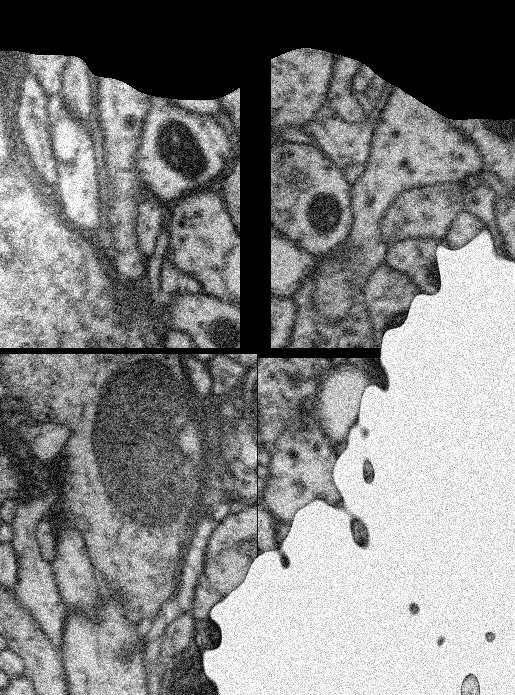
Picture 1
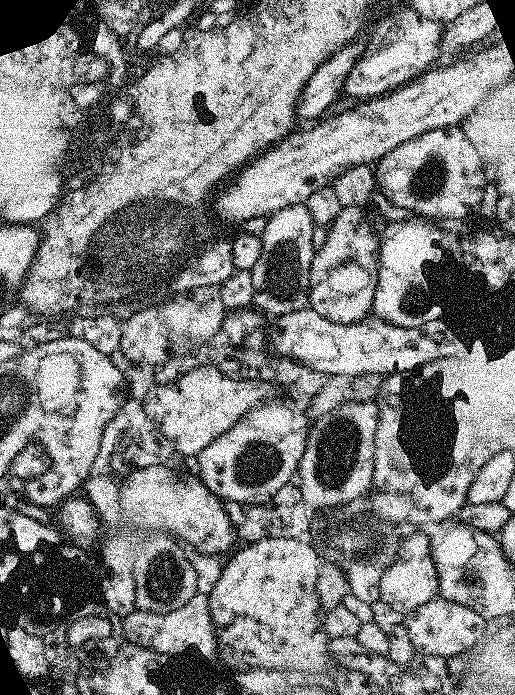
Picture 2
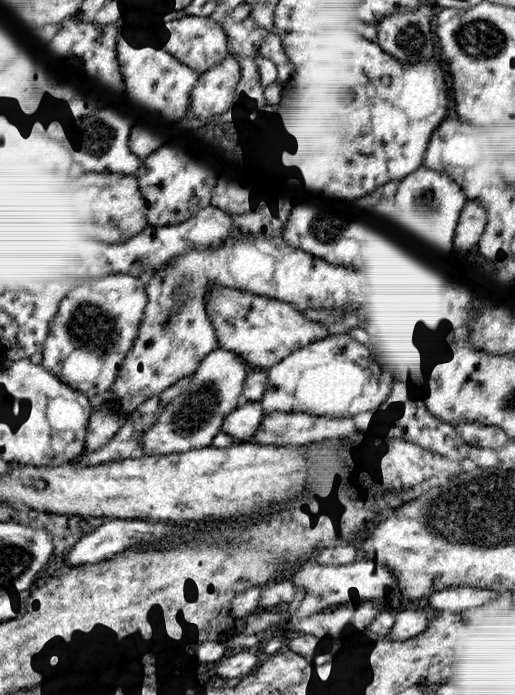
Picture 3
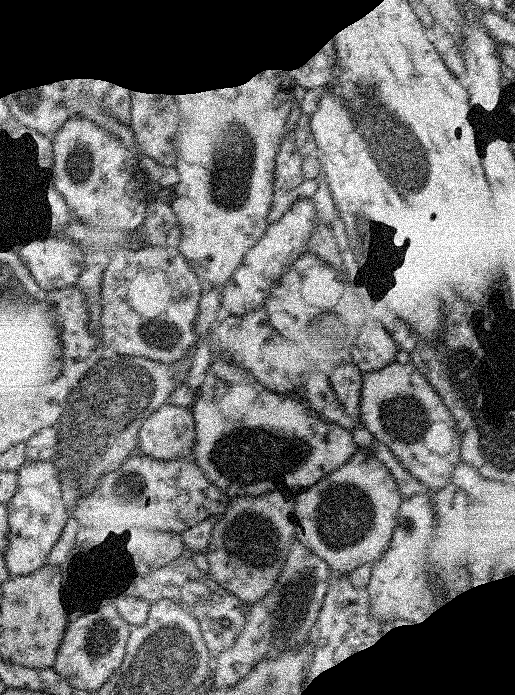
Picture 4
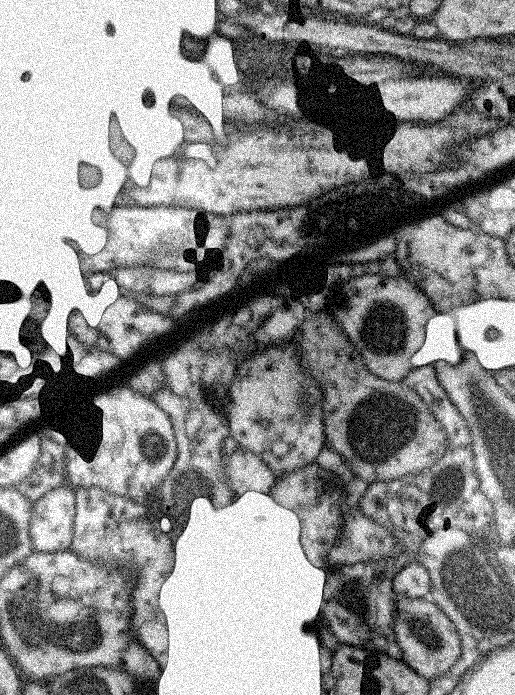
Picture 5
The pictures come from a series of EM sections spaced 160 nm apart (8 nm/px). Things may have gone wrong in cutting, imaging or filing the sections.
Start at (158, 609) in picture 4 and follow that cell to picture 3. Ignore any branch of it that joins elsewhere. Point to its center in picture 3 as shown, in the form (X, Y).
(101, 139)

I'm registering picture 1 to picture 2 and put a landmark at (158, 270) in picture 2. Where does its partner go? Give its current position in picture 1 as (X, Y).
(177, 441)

